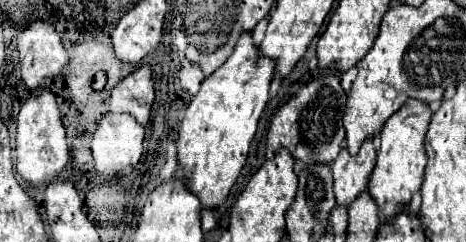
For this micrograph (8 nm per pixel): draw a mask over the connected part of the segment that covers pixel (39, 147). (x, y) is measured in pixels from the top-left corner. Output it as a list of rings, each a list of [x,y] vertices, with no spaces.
[[[51,91],[25,101],[17,115],[17,171],[33,187],[47,185],[61,177],[69,161],[69,147],[65,143],[65,129],[59,117],[59,107]]]

